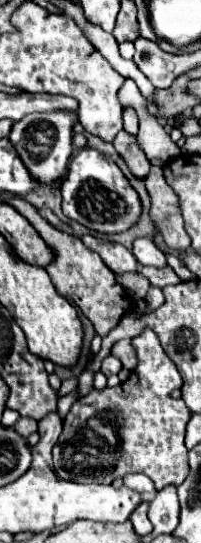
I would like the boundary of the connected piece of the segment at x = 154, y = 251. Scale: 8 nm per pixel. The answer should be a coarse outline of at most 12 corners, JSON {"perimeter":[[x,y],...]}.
{"perimeter":[[136,239],[132,253],[140,265],[166,267],[166,255],[152,239]]}

